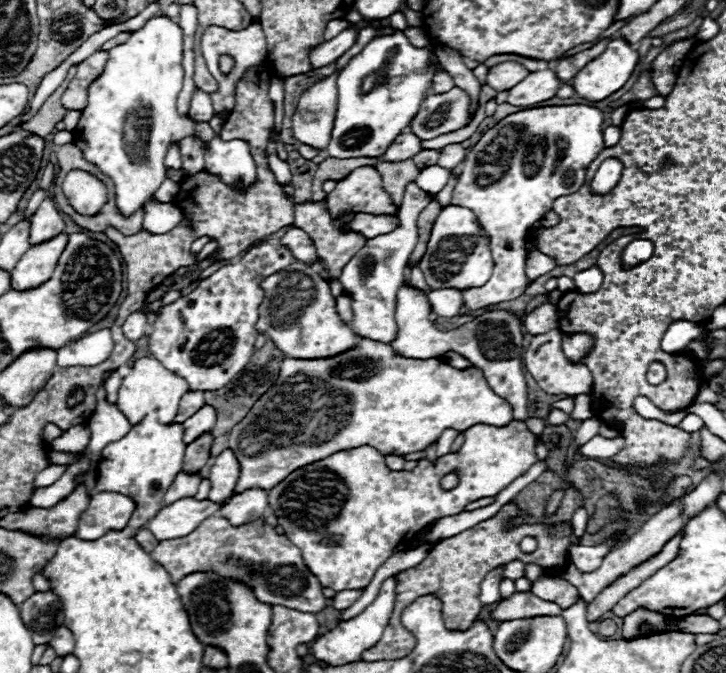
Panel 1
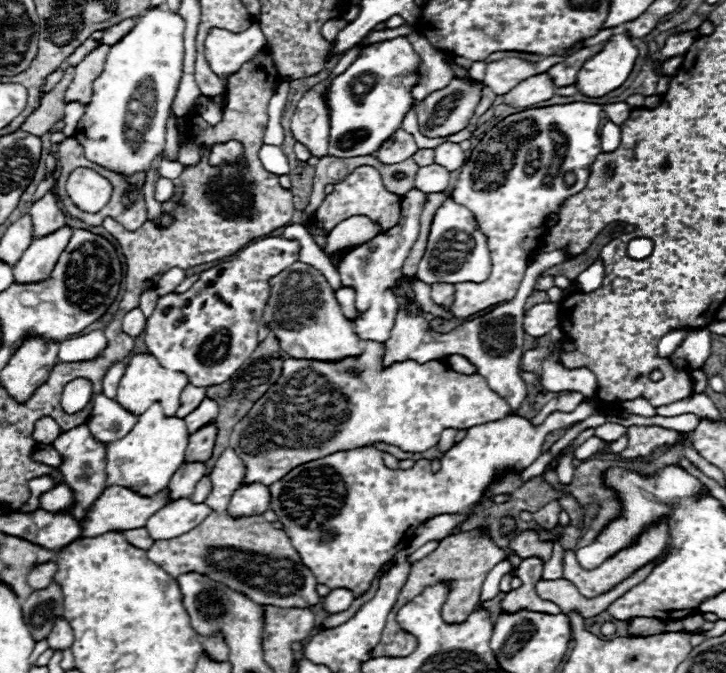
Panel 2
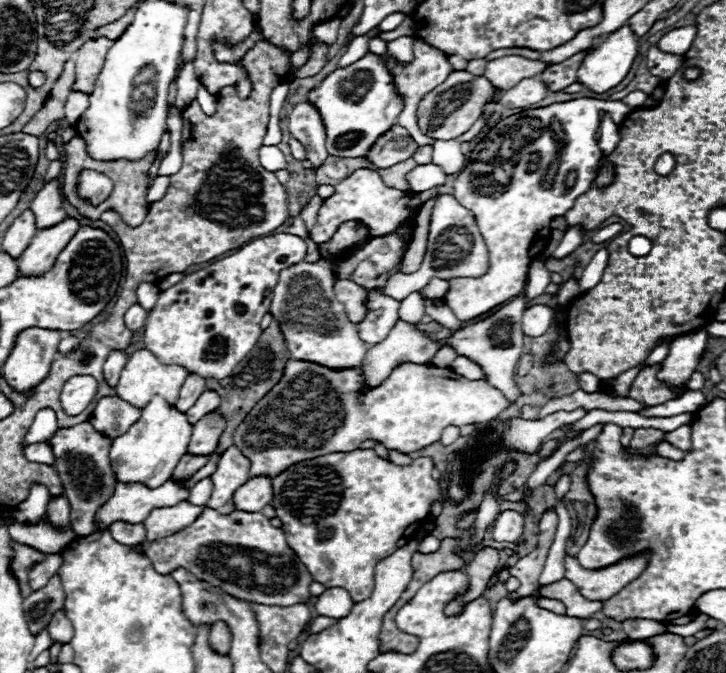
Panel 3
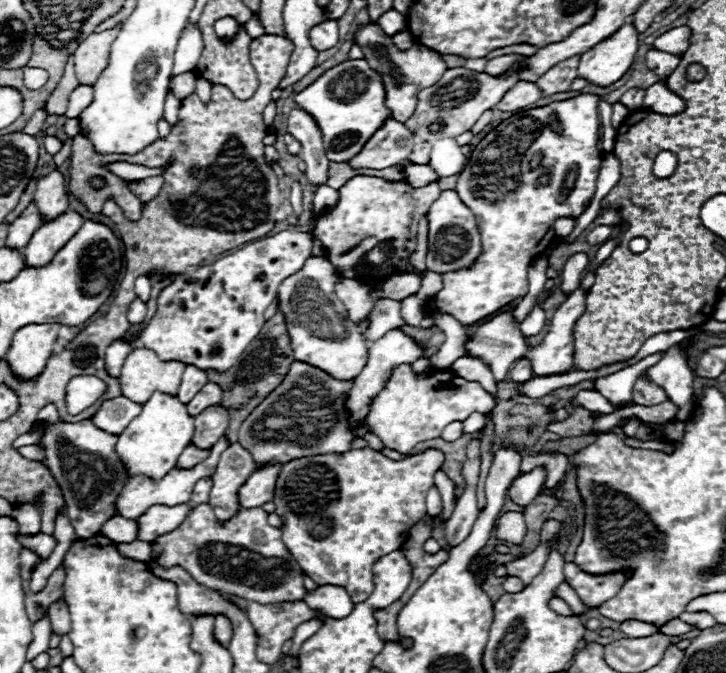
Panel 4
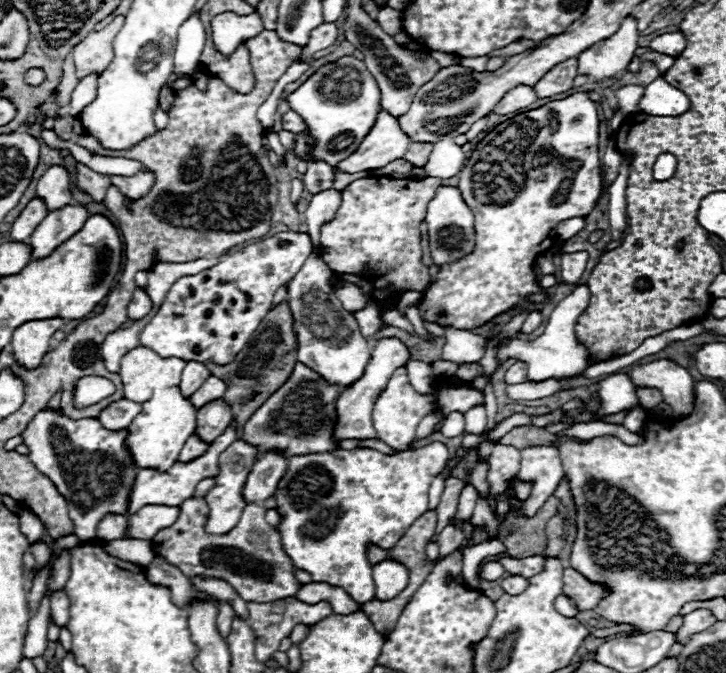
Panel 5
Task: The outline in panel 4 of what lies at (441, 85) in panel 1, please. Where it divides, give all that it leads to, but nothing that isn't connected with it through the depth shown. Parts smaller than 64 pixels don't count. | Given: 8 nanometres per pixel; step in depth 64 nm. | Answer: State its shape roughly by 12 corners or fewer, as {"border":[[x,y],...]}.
{"border":[[376,24],[354,42],[382,76],[386,106],[402,124],[418,92],[448,70],[438,52],[416,42],[392,46]]}

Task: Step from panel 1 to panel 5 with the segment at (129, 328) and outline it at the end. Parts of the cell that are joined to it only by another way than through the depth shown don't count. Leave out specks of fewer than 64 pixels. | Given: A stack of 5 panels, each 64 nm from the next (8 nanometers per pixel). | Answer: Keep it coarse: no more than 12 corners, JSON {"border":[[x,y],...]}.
{"border":[[136,288],[128,306],[130,320],[142,320],[152,302],[144,290]]}

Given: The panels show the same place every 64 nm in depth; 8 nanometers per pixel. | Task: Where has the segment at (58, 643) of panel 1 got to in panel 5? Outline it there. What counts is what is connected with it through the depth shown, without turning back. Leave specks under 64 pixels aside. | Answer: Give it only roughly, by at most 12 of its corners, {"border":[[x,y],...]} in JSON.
{"border":[[66,592],[52,594],[50,612],[60,628],[68,626]]}

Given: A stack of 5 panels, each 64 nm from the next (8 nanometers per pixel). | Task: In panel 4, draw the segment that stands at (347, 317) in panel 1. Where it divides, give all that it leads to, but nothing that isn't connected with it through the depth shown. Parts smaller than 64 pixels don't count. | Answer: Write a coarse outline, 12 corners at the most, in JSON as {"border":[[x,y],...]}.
{"border":[[350,278],[336,282],[336,296],[360,324],[378,300],[374,288]]}

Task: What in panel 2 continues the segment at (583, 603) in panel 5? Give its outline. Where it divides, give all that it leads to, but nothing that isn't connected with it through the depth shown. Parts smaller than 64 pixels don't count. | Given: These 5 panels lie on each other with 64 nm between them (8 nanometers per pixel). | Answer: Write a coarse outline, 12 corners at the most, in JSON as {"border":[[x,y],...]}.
{"border":[[666,520],[650,524],[634,544],[594,570],[566,550],[564,578],[586,598],[618,582],[664,550]]}

